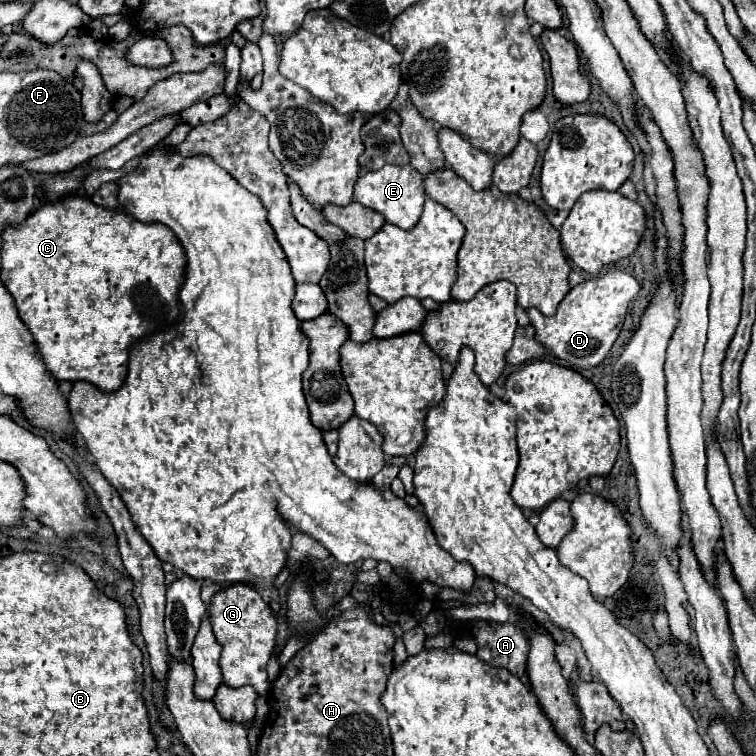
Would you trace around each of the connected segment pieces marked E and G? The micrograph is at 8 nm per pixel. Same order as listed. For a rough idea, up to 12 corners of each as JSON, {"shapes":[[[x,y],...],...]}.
{"shapes":[[[410,164],[358,178],[354,200],[402,230],[416,226],[424,178]],[[248,584],[210,602],[232,688],[268,694],[276,618]]]}

